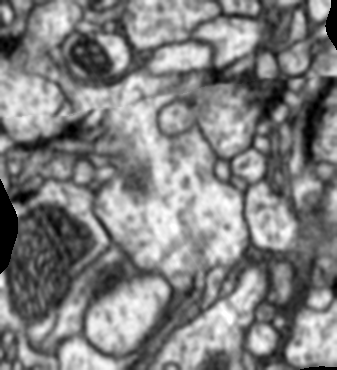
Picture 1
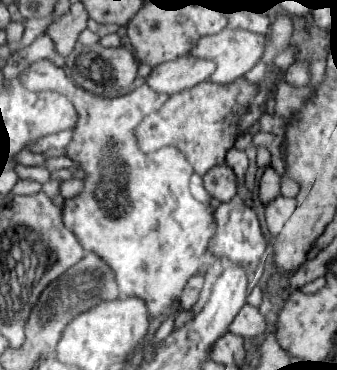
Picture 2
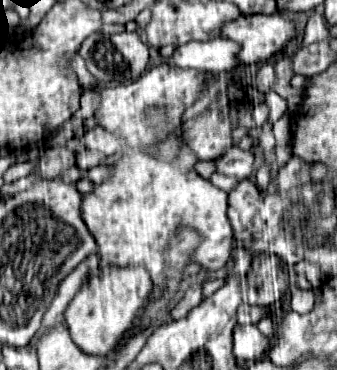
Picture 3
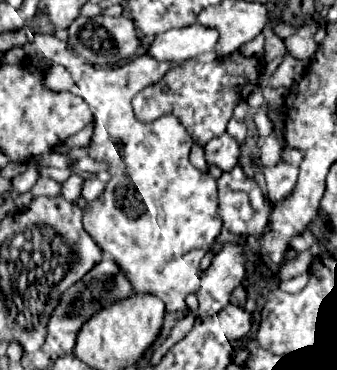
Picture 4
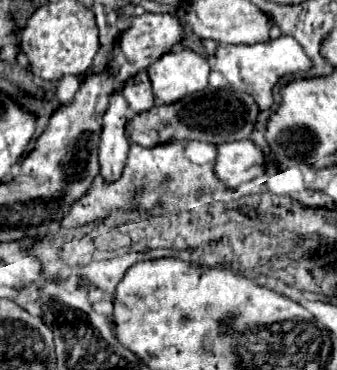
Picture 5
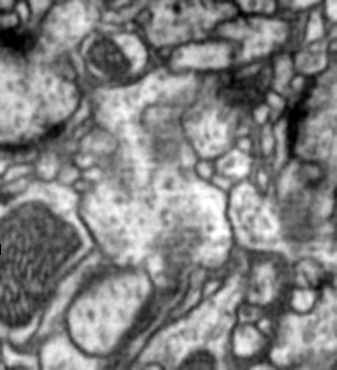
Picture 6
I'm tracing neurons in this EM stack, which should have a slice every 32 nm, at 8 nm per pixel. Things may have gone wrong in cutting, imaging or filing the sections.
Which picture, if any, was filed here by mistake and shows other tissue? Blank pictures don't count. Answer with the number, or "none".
5

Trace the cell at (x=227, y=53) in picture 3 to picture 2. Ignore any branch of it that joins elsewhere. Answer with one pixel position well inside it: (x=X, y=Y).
(x=179, y=76)

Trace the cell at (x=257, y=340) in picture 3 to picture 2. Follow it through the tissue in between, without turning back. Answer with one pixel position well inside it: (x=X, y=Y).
(x=247, y=322)

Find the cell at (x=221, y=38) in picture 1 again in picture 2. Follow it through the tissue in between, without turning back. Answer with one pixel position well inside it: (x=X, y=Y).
(x=236, y=52)

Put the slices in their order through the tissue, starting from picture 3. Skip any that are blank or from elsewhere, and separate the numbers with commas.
3, 6, 1, 4, 2

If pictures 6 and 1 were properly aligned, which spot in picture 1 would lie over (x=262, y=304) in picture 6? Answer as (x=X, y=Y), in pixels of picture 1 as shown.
(x=279, y=303)

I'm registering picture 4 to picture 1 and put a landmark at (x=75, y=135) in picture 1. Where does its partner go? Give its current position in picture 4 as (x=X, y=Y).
(x=67, y=152)

